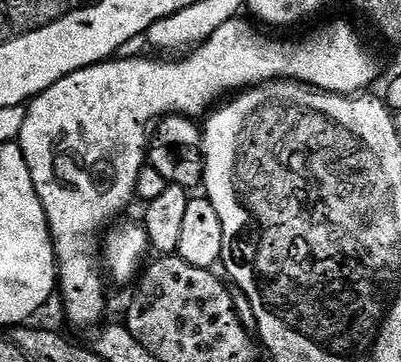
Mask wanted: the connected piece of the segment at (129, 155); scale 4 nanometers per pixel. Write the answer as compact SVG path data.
M246 18L226 22L207 40L198 44L190 52L191 56L186 56L175 64L169 64L166 60L142 60L143 58L103 60L100 64L81 68L60 78L60 82L29 101L24 126L16 143L28 162L36 194L44 206L44 214L50 224L54 237L54 254L58 262L60 296L62 292L66 316L72 323L89 329L97 325L106 312L106 284L102 281L104 264L100 259L98 231L105 224L113 225L119 219L117 216L130 203L135 203L136 178L140 178L140 170L148 164L148 129L151 125L171 114L191 118L205 117L215 102L256 84L266 84L270 80L297 80L299 84L309 84L320 92L353 96L369 89L366 87L378 76L377 58L368 49L362 48L357 30L342 20L334 20L331 24L316 29L303 40L290 41L273 40L272 37L265 36L270 34L261 27L244 19Z

